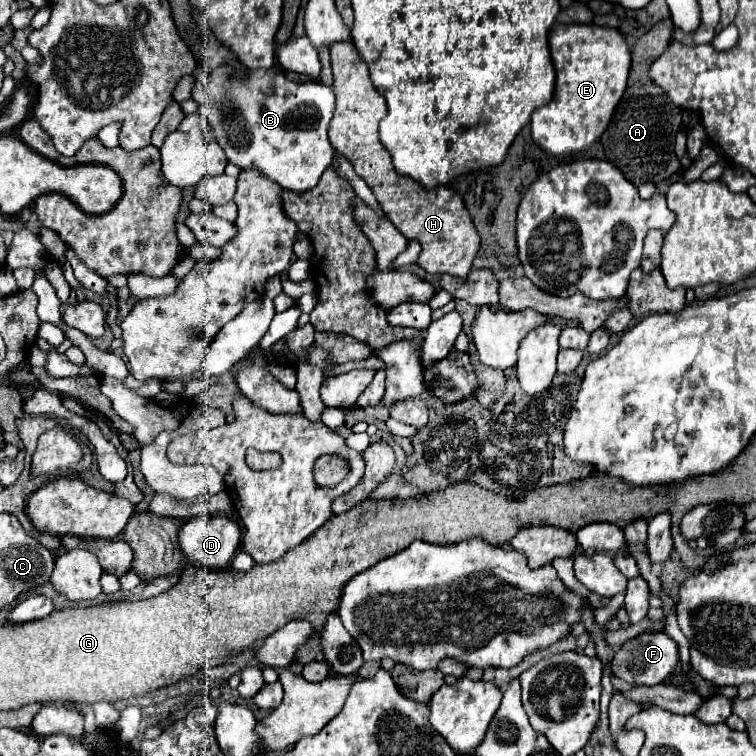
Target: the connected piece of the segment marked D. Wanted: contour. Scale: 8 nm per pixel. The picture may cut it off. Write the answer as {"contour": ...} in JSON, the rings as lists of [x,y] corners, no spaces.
{"contour":[[[207,515],[207,517],[189,519],[179,533],[179,541],[181,541],[181,549],[185,553],[185,559],[189,563],[199,563],[208,569],[225,569],[231,563],[235,551],[239,549],[241,531],[233,519],[227,519],[223,515],[221,517]]]}

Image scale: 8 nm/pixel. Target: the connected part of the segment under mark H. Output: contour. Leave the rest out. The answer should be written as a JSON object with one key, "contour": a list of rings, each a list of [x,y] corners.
{"contour":[[[351,41],[331,45],[331,67],[335,77],[333,91],[337,97],[335,115],[329,125],[329,141],[333,149],[353,165],[355,173],[361,179],[365,179],[391,223],[407,239],[417,239],[421,243],[423,251],[417,261],[421,269],[431,275],[449,273],[455,277],[467,277],[471,263],[479,251],[481,237],[471,221],[461,193],[449,185],[439,185],[427,191],[411,177],[395,173],[391,155],[379,139],[379,123],[387,115],[387,105],[385,99],[375,91],[369,79],[367,65],[361,61]]]}

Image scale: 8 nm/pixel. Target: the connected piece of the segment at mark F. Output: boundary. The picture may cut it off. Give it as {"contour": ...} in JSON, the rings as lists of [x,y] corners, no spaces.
{"contour":[[[643,633],[615,651],[613,657],[613,675],[623,679],[629,685],[659,685],[665,677],[669,677],[679,665],[679,645],[665,633]]]}

